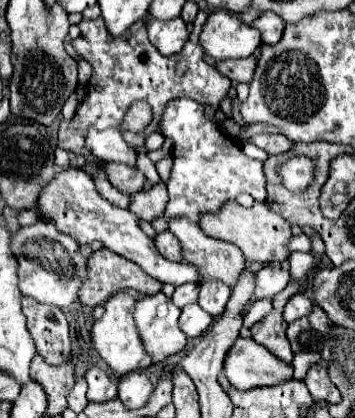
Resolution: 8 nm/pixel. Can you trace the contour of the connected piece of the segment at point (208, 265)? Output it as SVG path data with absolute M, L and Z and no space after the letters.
M183 216L175 218L175 220L169 220L169 230L175 234L175 238L179 238L179 244L183 248L183 260L187 260L189 264L195 264L199 268L203 280L209 280L209 278L213 280L215 278L215 280L223 280L227 286L237 284L239 274L245 268L245 256L235 244L215 240L215 238L203 234L197 222L191 222Z

